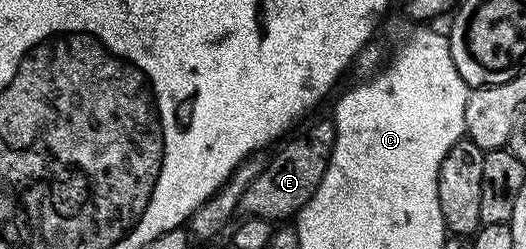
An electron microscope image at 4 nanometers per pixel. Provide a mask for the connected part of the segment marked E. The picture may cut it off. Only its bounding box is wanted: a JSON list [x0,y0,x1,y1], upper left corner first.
[237,120,335,224]

